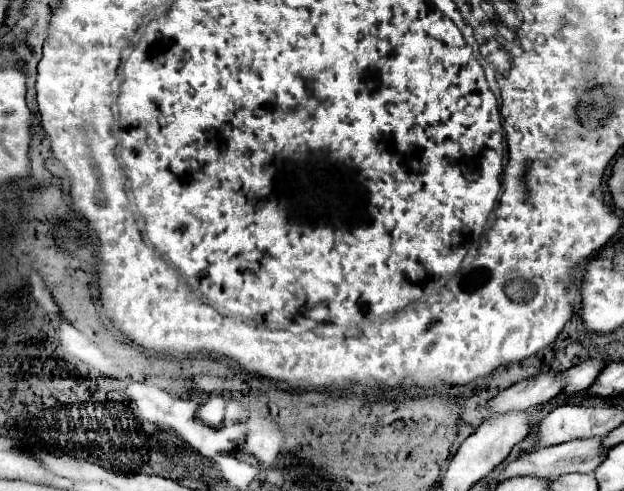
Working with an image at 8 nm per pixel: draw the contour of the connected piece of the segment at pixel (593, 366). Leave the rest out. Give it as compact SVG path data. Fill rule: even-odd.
M589 358L589 360L583 360L581 364L565 370L565 380L567 380L567 388L565 392L577 392L577 390L585 390L589 388L595 380L597 380L597 374L605 368L605 360L603 358Z

